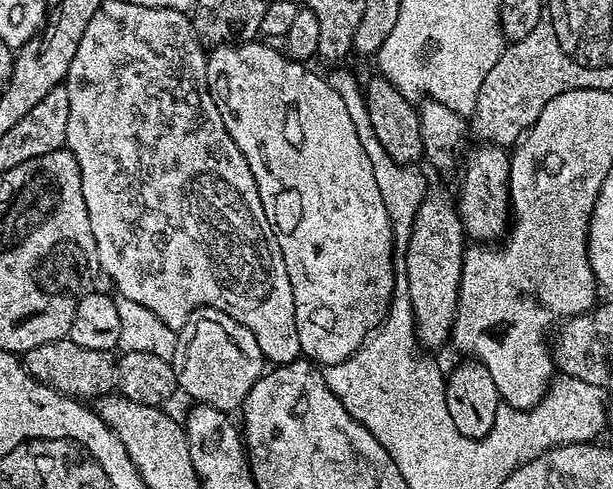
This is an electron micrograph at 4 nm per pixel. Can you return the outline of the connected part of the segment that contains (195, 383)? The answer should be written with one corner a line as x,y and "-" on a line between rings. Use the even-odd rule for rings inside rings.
204,308
196,310
188,319
186,326
178,333
176,372
181,392
188,394
197,404
211,405
230,415
233,414
233,409
241,410
245,406
247,395
262,378
264,358
260,351
260,343
256,343
256,335
252,335
248,327
236,323
232,315
224,315
224,311

